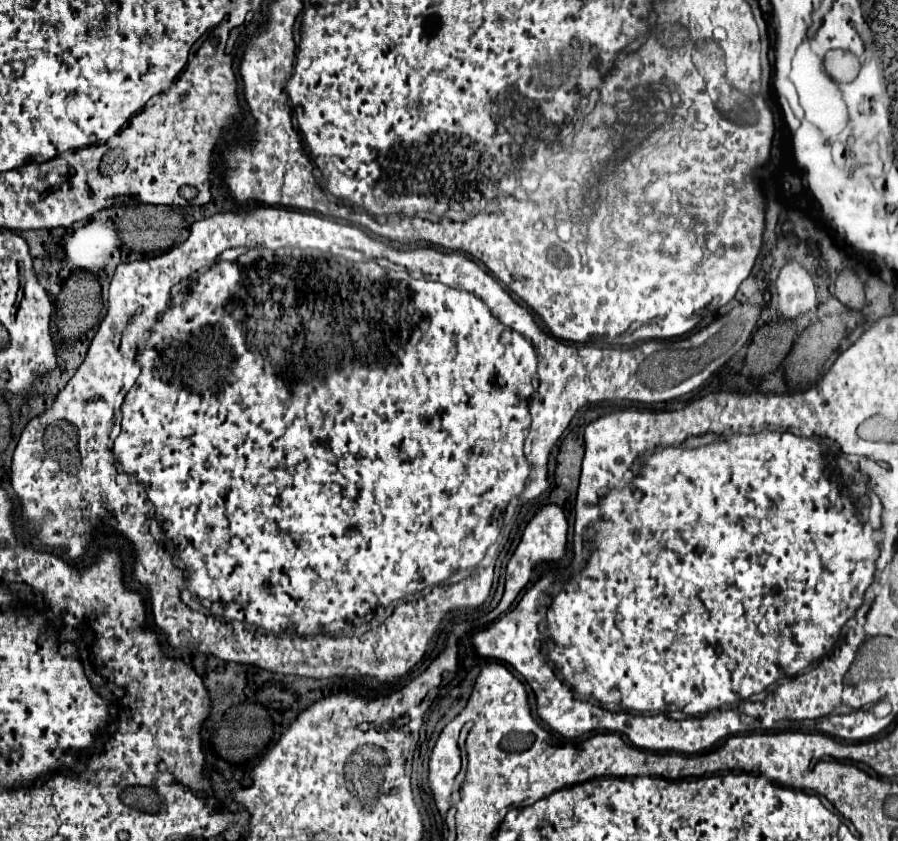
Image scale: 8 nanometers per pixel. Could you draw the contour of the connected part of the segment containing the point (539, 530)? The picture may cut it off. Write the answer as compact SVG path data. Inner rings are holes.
M545 505L535 513L535 517L525 527L521 543L517 545L517 549L515 549L515 553L513 553L513 557L509 559L509 565L507 565L507 583L505 583L503 599L491 613L484 615L484 626L494 622L501 616L501 613L505 613L511 607L515 597L531 581L531 575L533 575L537 565L541 565L543 561L559 561L561 557L565 557L565 551L567 551L567 519L557 505Z

